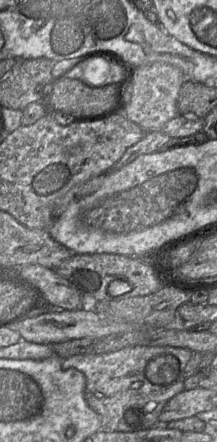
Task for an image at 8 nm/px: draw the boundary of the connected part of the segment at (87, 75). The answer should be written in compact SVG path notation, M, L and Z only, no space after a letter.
M97 54L91 55L76 64L67 73L67 77L97 87L129 79L134 74L132 68L126 64L108 60Z

